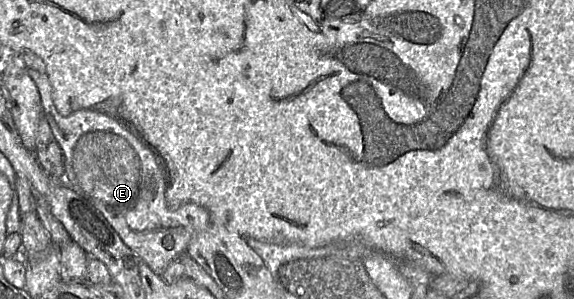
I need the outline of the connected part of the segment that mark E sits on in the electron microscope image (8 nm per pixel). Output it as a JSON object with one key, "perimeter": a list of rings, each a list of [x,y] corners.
{"perimeter":[[[30,69],[28,73],[38,88],[43,113],[63,152],[65,170],[61,184],[93,200],[124,243],[162,276],[168,265],[187,251],[195,234],[211,223],[209,211],[193,202],[169,208],[165,198],[169,183],[166,169],[156,152],[130,126],[93,109],[61,115],[53,105],[46,70],[40,73]]]}

